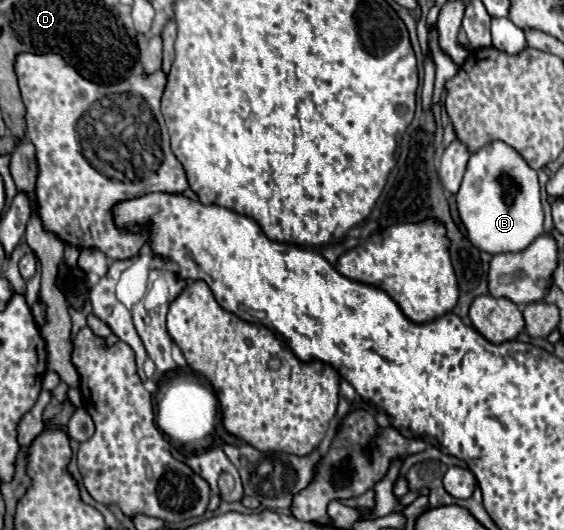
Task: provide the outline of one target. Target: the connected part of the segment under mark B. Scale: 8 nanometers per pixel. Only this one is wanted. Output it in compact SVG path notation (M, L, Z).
M500 140L470 154L456 202L470 242L488 254L520 252L544 232L538 174L522 160L518 150Z

